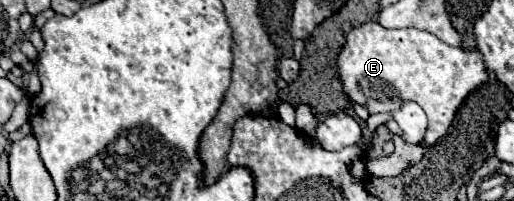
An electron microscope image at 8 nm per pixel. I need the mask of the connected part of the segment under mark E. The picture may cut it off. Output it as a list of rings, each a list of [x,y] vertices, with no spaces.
[[[377,21],[355,27],[337,59],[345,93],[371,113],[391,113],[403,101],[415,101],[429,117],[423,145],[433,147],[453,123],[463,99],[487,81],[483,55],[473,49],[457,49],[421,29],[385,29]]]

